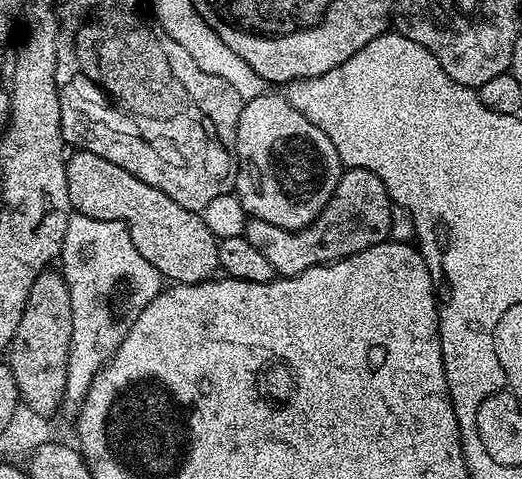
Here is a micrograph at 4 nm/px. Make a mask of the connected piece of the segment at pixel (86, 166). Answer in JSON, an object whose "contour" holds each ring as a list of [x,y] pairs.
{"contour":[[[85,150],[69,153],[66,177],[71,209],[79,216],[122,221],[130,229],[136,250],[140,250],[167,281],[199,284],[219,271],[218,240],[212,230],[204,226],[199,213],[180,206],[180,202],[172,202],[164,190],[148,186],[148,182],[128,174],[124,166],[116,166],[116,162],[108,162],[108,158]]]}

